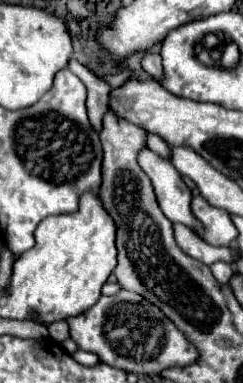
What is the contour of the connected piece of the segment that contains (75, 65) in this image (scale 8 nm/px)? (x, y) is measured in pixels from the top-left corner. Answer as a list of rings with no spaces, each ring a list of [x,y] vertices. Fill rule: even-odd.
[[[71,58],[68,68],[82,80],[84,86],[88,88],[88,118],[90,124],[96,132],[102,130],[102,118],[106,114],[108,106],[108,96],[110,96],[110,86],[98,78],[86,66],[80,64],[76,59]]]

